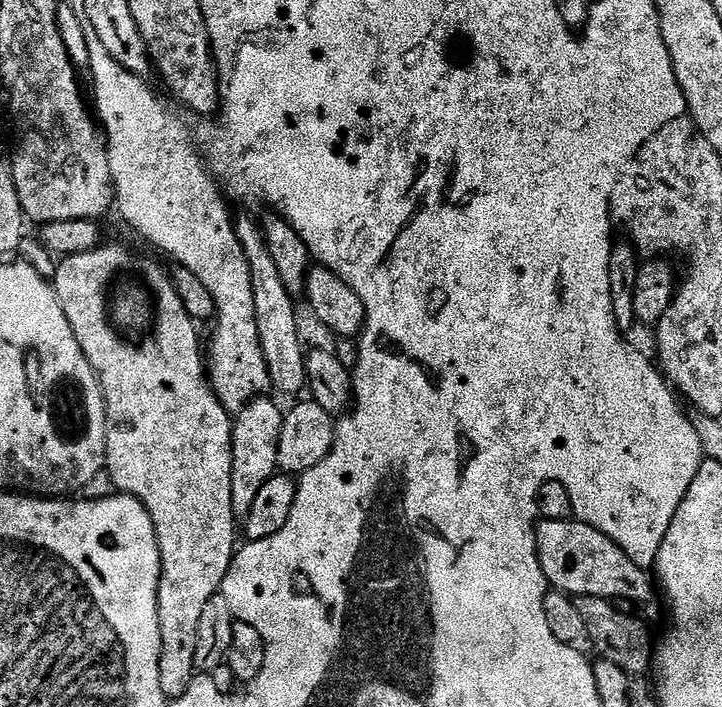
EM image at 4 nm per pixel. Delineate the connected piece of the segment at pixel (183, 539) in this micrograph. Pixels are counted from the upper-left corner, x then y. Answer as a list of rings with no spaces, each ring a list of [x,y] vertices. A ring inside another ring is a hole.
[[[99,246],[86,253],[63,257],[59,261],[61,264],[56,268],[56,280],[54,279],[56,297],[66,314],[66,318],[70,322],[70,326],[74,330],[74,334],[78,338],[78,342],[82,346],[82,350],[86,354],[86,358],[90,362],[90,366],[95,370],[96,377],[100,380],[100,390],[104,393],[104,409],[108,419],[108,433],[106,434],[106,446],[104,447],[106,476],[109,476],[120,487],[117,489],[121,493],[136,496],[143,502],[145,510],[150,514],[150,518],[156,527],[156,541],[160,547],[160,589],[158,590],[160,638],[161,640],[168,640],[168,644],[184,644],[186,648],[194,650],[192,628],[196,628],[196,620],[200,618],[202,610],[205,609],[206,602],[210,601],[212,595],[220,592],[220,583],[226,578],[226,574],[232,565],[232,558],[238,551],[238,543],[236,544],[238,517],[232,508],[231,500],[233,417],[228,409],[222,406],[222,402],[212,393],[212,388],[208,385],[206,356],[202,351],[202,336],[199,331],[192,336],[192,348],[188,348],[188,352],[176,352],[176,348],[172,348],[172,352],[166,352],[166,334],[170,332],[170,326],[166,324],[166,320],[162,320],[162,324],[160,324],[156,342],[152,342],[154,338],[142,340],[144,336],[138,334],[138,322],[136,324],[128,324],[128,322],[124,324],[124,320],[122,320],[122,324],[120,324],[120,334],[122,332],[132,332],[130,336],[136,336],[136,342],[133,344],[116,342],[112,332],[106,330],[106,326],[102,324],[102,306],[104,306],[104,286],[106,286],[112,270],[114,270],[114,262],[112,262],[114,256],[112,254],[114,254],[114,250],[105,250],[103,246]]]

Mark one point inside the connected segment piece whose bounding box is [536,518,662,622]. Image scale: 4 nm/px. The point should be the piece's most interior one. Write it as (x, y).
(580, 561)

